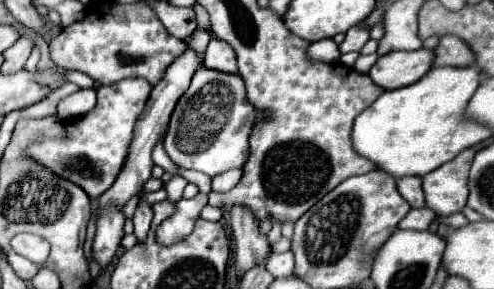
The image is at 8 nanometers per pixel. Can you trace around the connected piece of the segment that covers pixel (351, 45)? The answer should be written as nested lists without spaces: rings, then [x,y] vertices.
[[[356,25],[346,33],[346,39],[340,43],[340,53],[359,52],[368,39],[370,39],[370,31]]]

